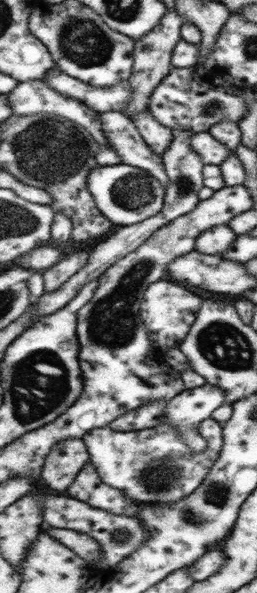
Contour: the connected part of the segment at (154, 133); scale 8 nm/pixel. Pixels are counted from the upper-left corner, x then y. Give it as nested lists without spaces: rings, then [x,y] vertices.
[[[148,108],[141,112],[132,112],[129,118],[135,123],[139,134],[143,140],[148,143],[150,149],[162,156],[164,150],[171,144],[174,137],[174,131],[171,128],[163,126],[150,115]]]

